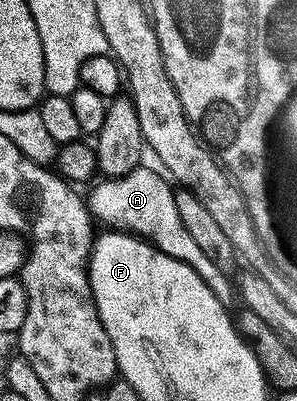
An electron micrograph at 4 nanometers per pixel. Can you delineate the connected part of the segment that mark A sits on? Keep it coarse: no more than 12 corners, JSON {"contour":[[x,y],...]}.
{"contour":[[142,165],[89,195],[104,228],[189,265],[229,309],[236,284],[177,213],[176,188]]}

